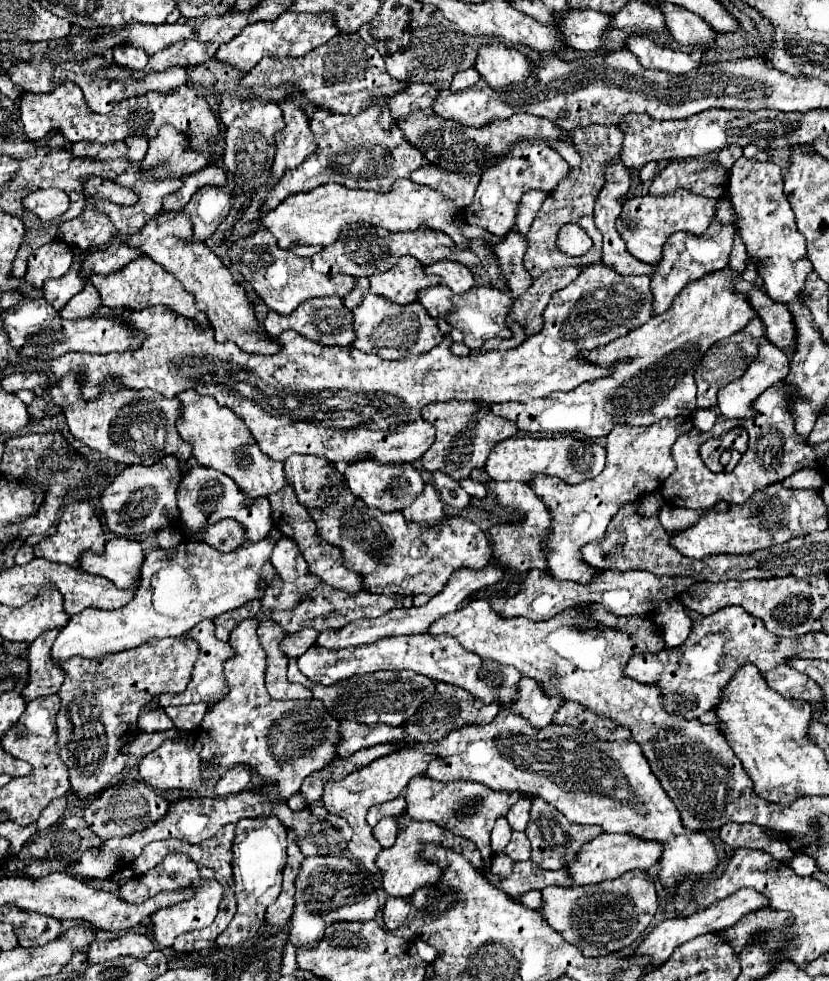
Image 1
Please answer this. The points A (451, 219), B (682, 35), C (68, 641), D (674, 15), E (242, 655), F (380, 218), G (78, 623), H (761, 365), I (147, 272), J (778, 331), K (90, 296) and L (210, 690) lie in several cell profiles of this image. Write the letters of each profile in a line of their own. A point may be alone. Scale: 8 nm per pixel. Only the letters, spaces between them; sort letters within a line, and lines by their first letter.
A F
B D
C G
E
H
I
J
K
L

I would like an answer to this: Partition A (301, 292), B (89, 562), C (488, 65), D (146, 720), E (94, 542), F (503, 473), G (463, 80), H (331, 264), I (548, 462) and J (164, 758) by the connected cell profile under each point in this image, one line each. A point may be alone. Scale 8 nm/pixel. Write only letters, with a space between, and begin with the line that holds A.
A
B
C
D
E
F I
G
H
J

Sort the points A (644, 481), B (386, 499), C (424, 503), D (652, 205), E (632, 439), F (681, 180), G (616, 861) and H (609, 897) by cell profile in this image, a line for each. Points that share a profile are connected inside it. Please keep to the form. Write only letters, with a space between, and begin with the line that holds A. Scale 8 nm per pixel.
A E
B
C
D
F
G
H

